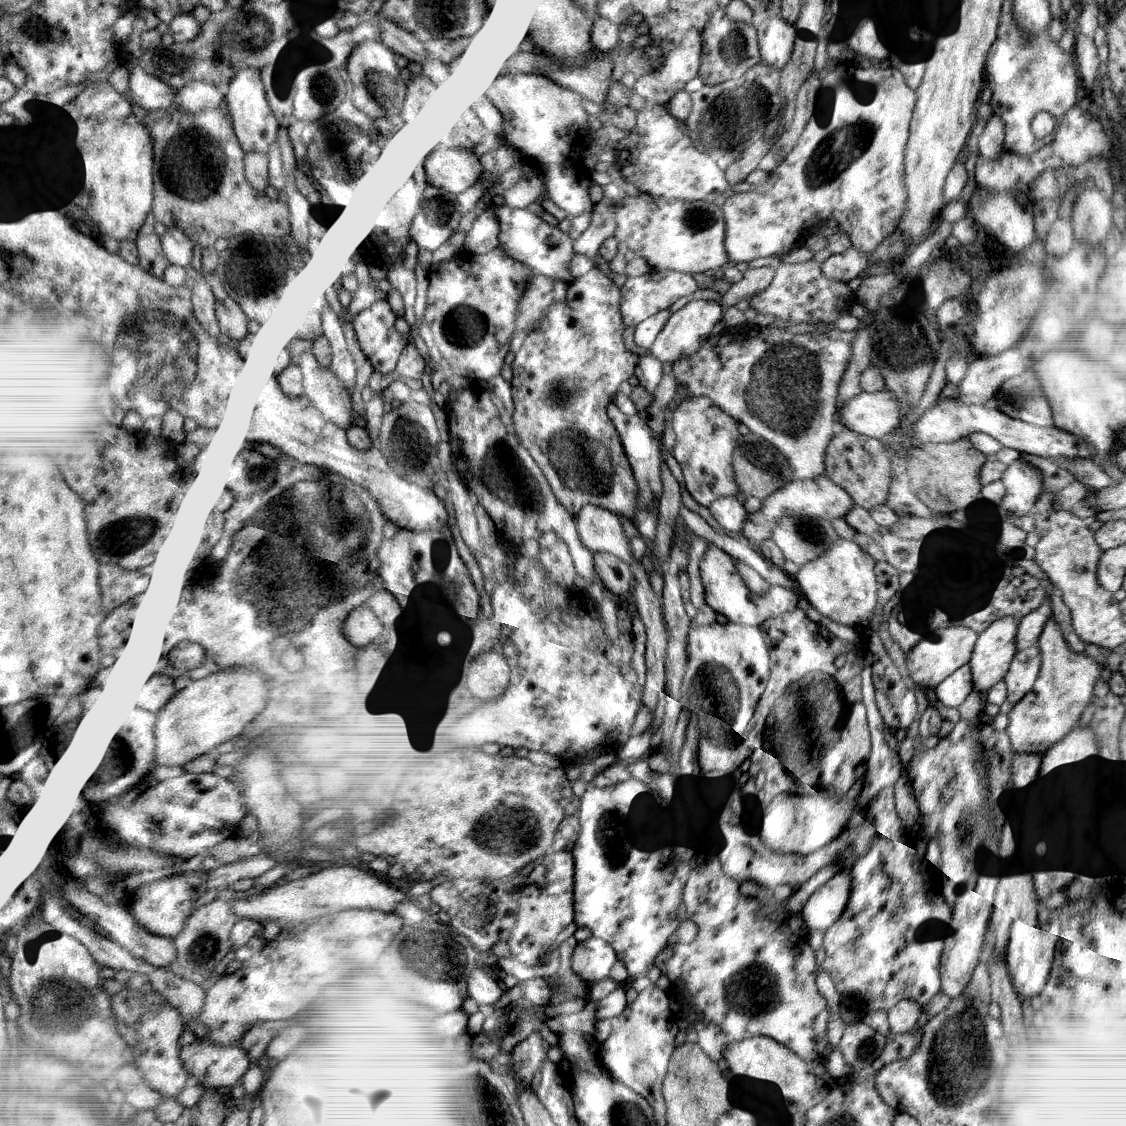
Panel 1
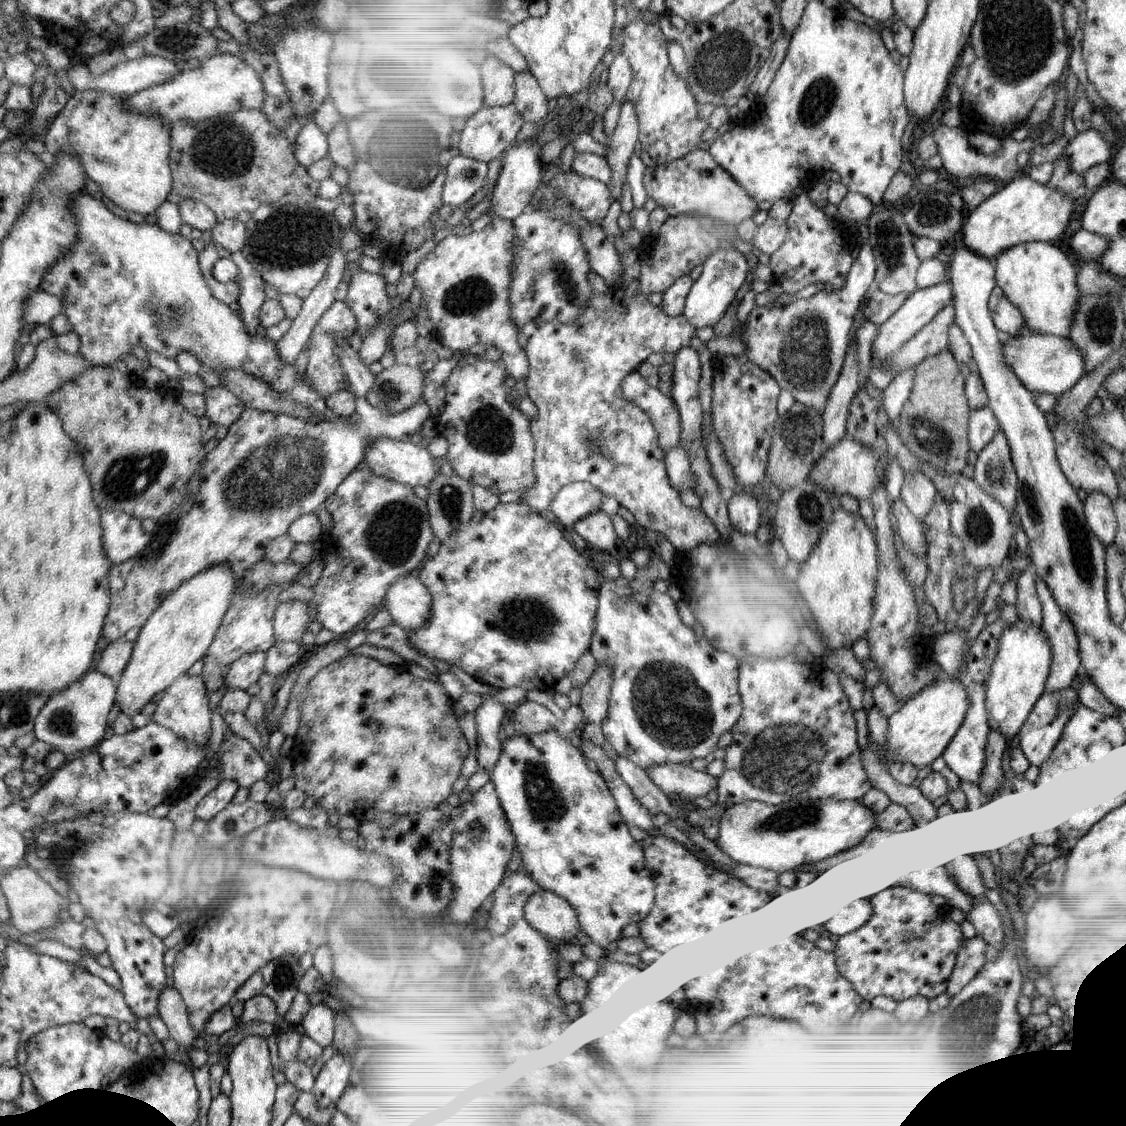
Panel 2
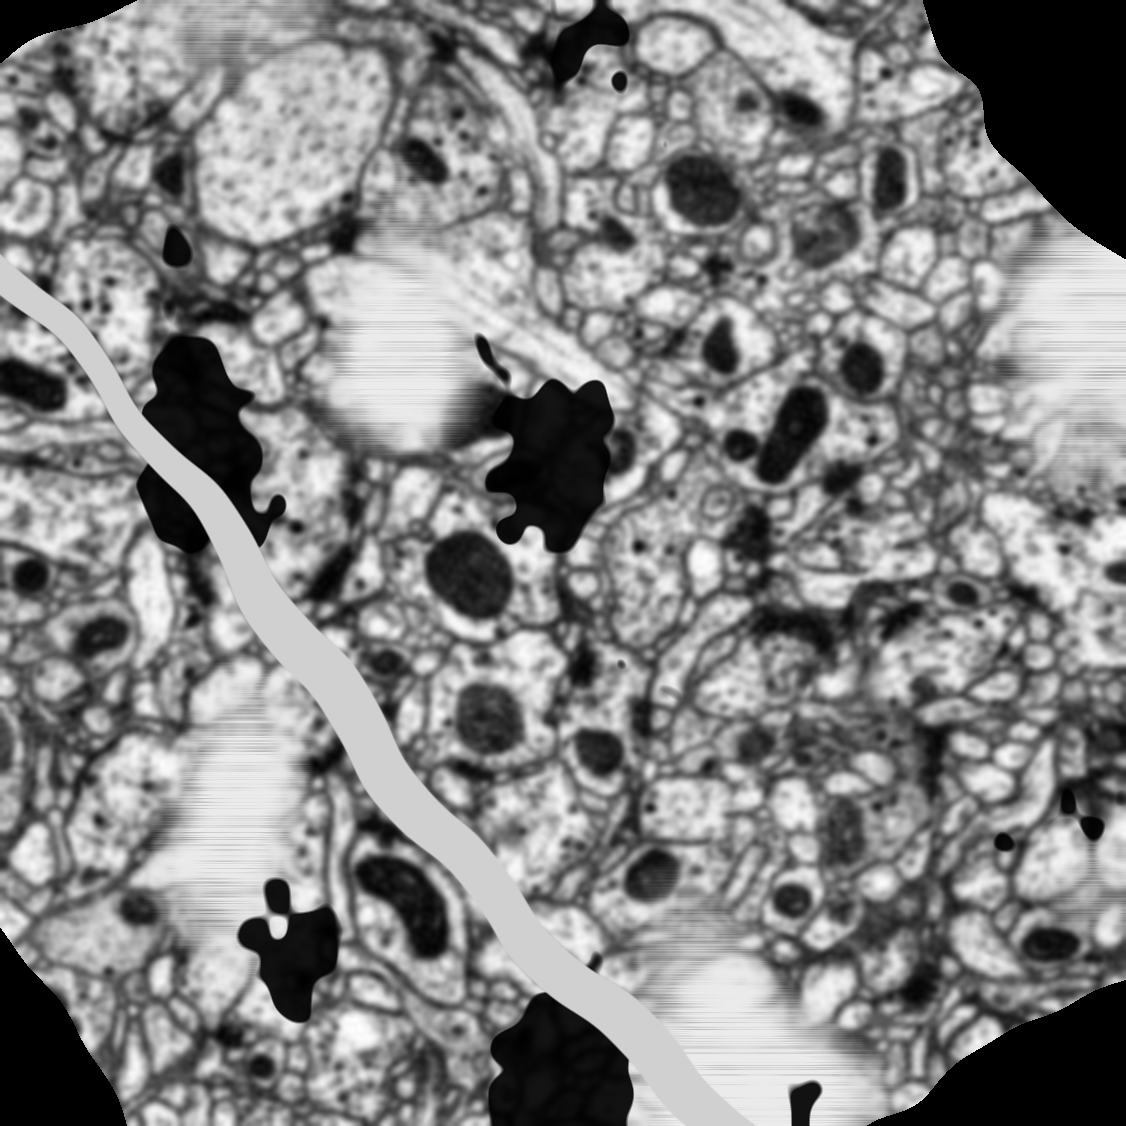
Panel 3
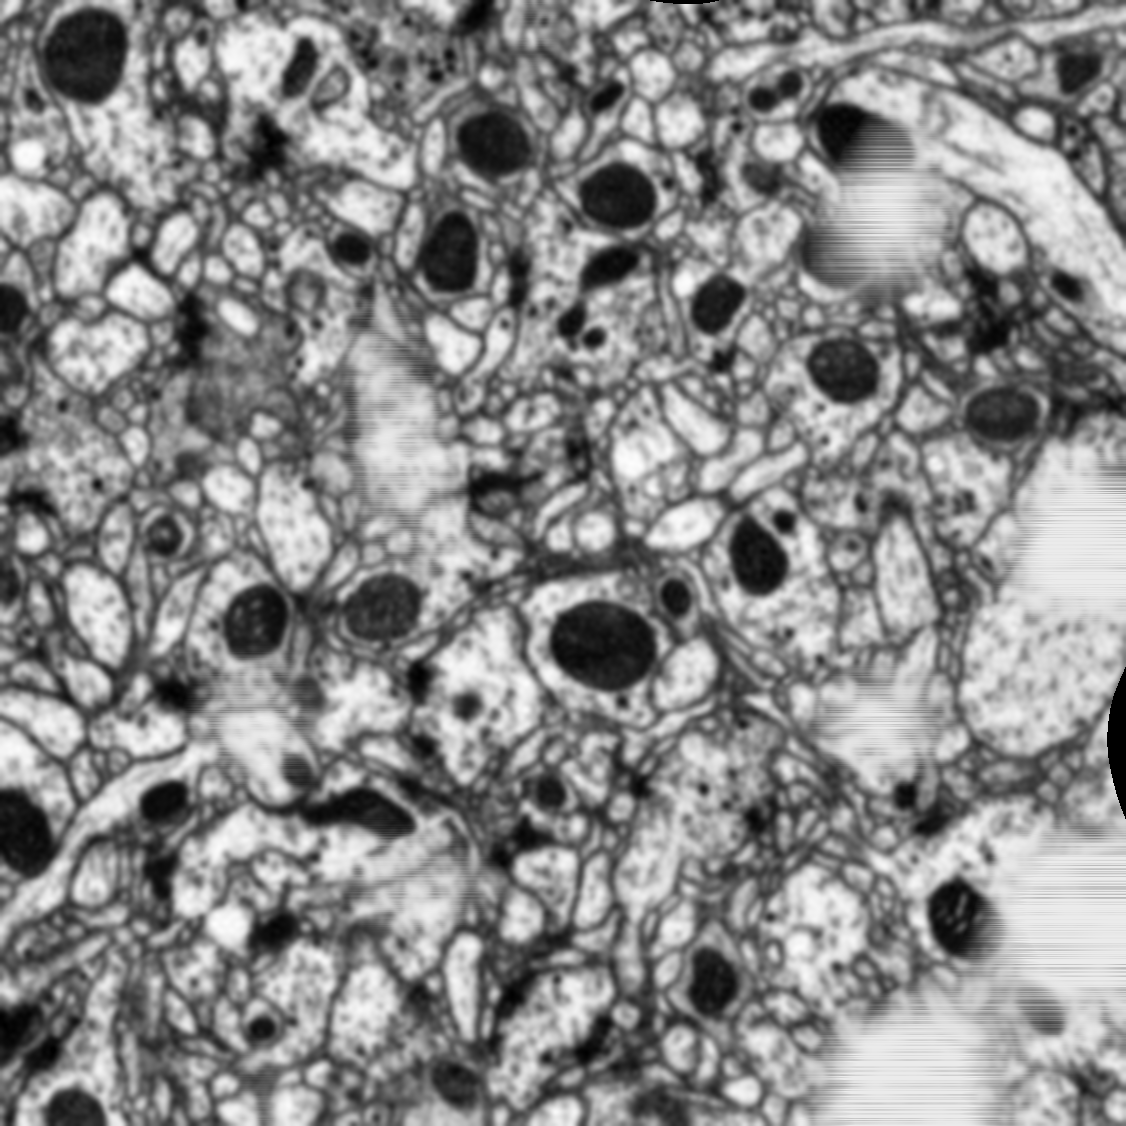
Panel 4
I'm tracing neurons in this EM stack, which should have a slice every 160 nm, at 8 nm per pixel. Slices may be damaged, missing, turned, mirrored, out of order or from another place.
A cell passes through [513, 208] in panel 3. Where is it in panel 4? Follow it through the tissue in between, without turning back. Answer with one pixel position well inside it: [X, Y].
[916, 412]

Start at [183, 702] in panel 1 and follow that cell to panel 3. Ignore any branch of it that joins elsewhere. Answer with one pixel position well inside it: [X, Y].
[347, 292]

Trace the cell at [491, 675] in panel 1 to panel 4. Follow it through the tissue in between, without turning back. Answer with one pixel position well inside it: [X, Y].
[685, 675]

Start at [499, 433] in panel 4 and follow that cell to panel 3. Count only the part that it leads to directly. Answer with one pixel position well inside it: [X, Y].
[721, 613]

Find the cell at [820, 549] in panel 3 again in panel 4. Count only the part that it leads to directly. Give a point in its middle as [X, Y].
[474, 313]

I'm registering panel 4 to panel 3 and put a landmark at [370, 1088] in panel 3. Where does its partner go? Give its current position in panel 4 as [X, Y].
[182, 946]

